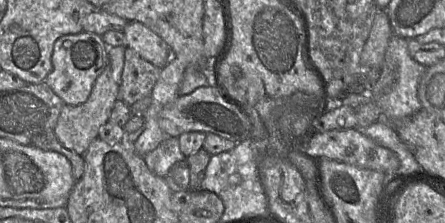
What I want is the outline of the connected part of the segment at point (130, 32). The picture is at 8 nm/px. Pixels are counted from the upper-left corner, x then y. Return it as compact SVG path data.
M130 21L123 31L127 47L158 68L164 68L172 58L167 43L154 31L140 22Z

